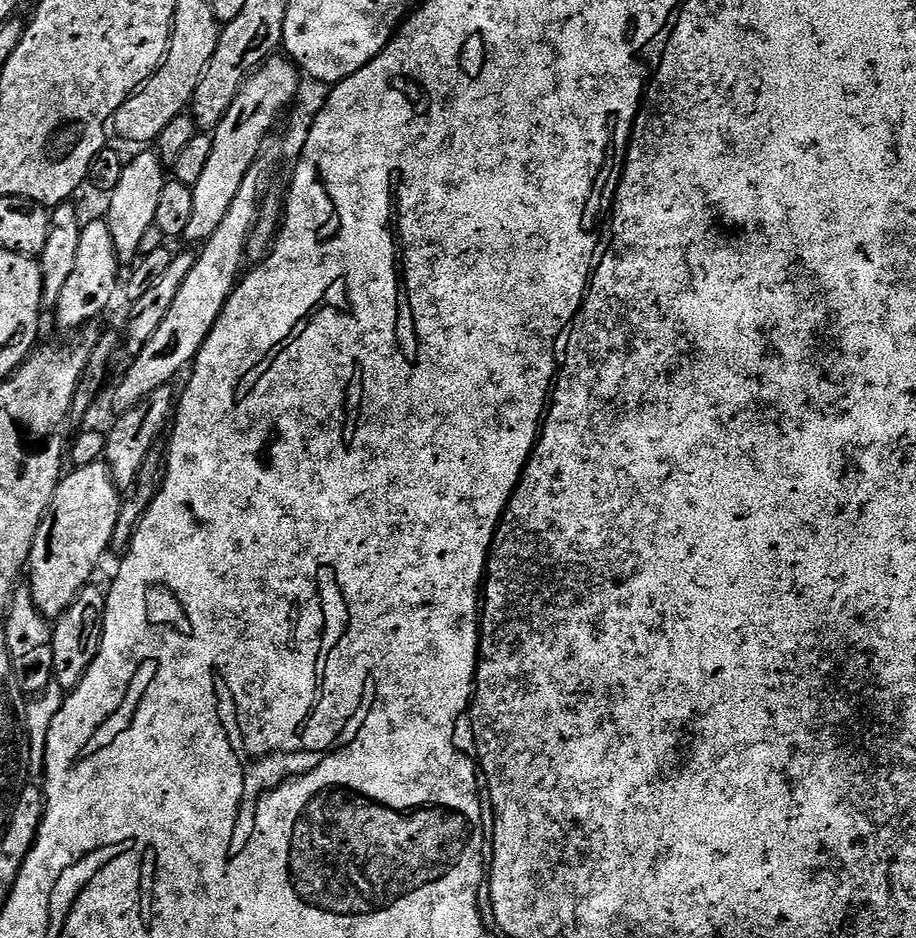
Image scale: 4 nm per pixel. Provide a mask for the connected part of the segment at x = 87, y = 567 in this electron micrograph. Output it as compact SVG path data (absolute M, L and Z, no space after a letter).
M107 464L82 465L73 467L71 471L61 479L42 518L42 526L38 526L34 550L30 550L26 569L27 591L32 594L34 606L38 606L49 622L58 619L80 596L80 591L93 583L95 576L92 575L104 551L112 548L114 530L120 517L122 493L114 486Z

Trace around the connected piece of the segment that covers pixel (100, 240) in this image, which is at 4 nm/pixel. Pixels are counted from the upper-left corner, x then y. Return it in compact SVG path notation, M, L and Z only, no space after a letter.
M107 219L81 227L74 270L70 273L70 279L62 289L62 294L58 294L58 302L54 309L57 326L79 330L96 322L107 310L108 303L116 292L116 279L119 278L120 271L122 265L114 250L114 237L110 234Z

